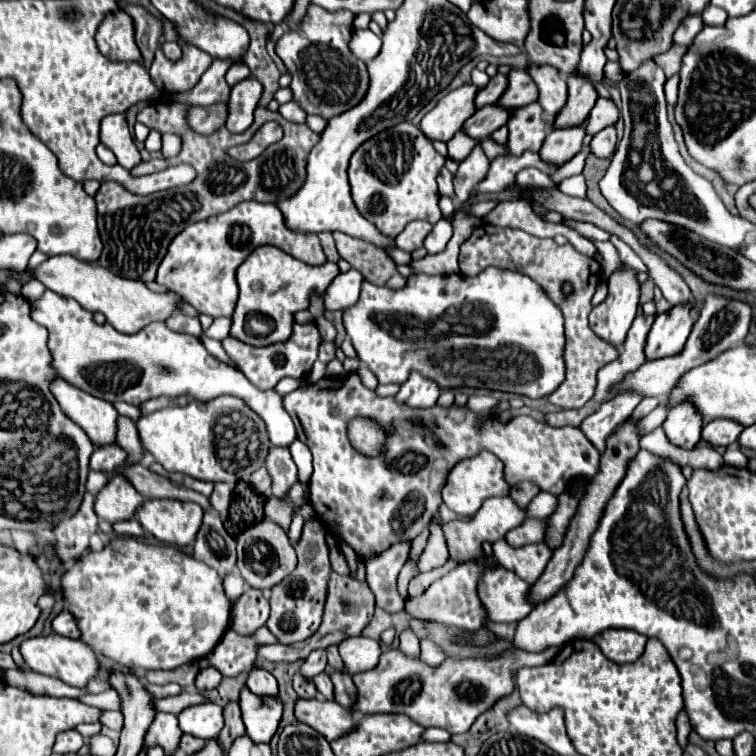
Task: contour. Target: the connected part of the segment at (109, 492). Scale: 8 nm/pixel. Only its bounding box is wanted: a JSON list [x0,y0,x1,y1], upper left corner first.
[96,475,144,523]

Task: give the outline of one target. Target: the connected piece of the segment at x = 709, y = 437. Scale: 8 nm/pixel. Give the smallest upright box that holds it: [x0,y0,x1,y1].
[702,419,744,447]

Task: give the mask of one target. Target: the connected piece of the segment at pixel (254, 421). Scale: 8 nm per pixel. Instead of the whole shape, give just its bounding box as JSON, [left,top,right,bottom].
[136,397,270,483]

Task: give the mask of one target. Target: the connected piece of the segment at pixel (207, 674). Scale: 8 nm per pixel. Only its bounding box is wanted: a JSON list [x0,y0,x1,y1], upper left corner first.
[196,667,222,689]

